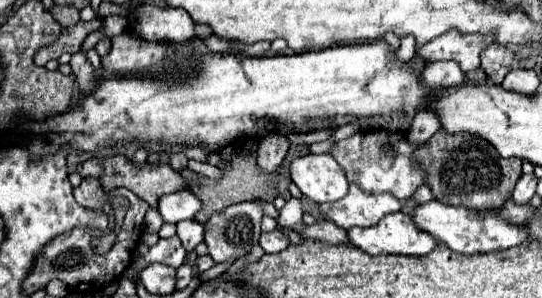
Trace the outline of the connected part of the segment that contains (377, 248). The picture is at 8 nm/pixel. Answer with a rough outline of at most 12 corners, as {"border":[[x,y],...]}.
{"border":[[406,213],[348,231],[368,255],[428,255],[440,243]]}

